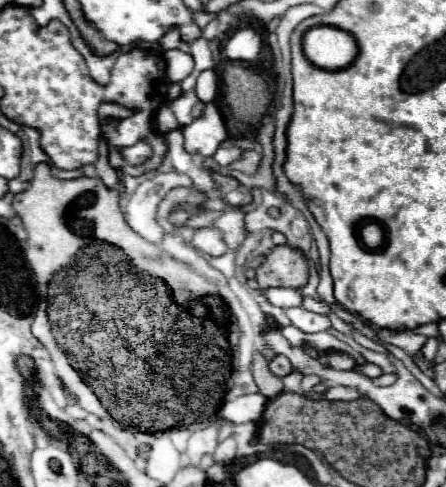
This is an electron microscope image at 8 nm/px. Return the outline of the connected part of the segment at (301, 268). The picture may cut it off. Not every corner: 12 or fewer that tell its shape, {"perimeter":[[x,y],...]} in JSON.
{"perimeter":[[276,246],[256,270],[260,288],[302,288],[300,248]]}

